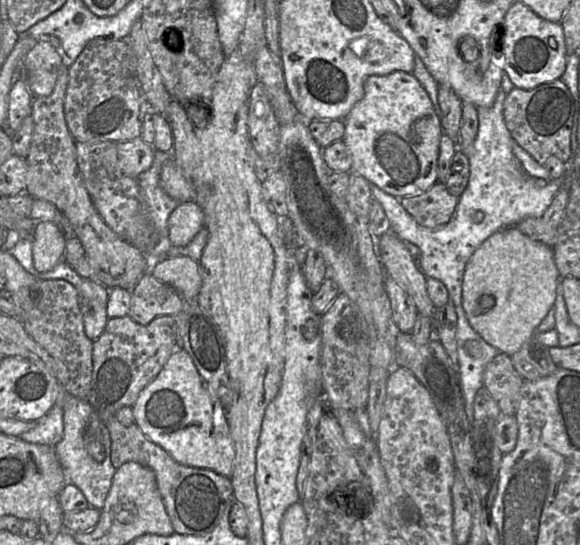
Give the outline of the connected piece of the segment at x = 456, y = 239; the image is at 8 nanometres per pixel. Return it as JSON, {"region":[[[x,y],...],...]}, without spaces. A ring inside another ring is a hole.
{"region":[[[499,89],[490,107],[478,107],[478,132],[467,158],[469,180],[458,199],[453,218],[439,228],[419,225],[402,206],[400,199],[387,194],[375,185],[370,186],[373,198],[383,207],[390,230],[406,243],[417,246],[421,252],[420,269],[427,278],[441,281],[448,290],[449,301],[457,313],[457,359],[459,384],[464,398],[464,407],[469,423],[474,422],[473,405],[477,391],[484,386],[483,373],[486,365],[499,353],[488,344],[470,325],[462,306],[462,284],[466,265],[479,246],[492,234],[507,227],[513,227],[530,217],[542,216],[554,197],[564,185],[564,177],[551,180],[546,187],[539,188],[522,168],[514,155],[511,137],[503,118],[503,105],[507,93]],[[467,341],[478,342],[481,356],[473,358],[465,350]]]}

